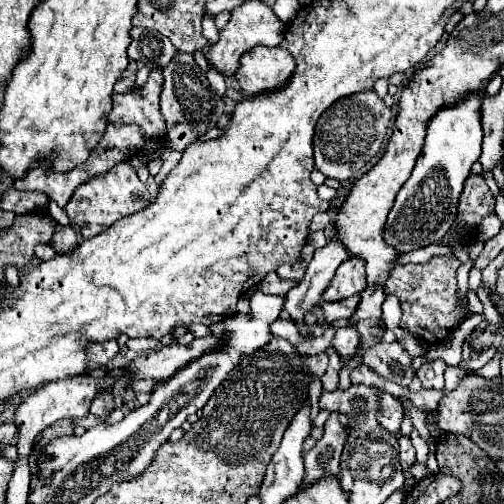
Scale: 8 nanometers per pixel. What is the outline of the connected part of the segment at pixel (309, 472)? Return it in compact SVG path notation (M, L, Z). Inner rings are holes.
M331 412L325 422L325 432L321 440L317 440L317 444L303 454L307 468L301 488L305 488L307 484L317 484L319 478L327 478L327 476L339 478L339 456L343 452L347 434L349 432L339 422L339 414Z

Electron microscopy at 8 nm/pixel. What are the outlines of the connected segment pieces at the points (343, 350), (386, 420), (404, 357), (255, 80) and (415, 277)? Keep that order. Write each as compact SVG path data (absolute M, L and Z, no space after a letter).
M337 328L331 346L335 348L335 352L341 358L341 364L347 364L349 358L355 354L359 344L359 334L355 328Z
M377 392L379 398L379 424L389 430L389 432L397 432L399 424L403 420L403 406L399 404L399 400L395 396L391 396L389 392Z
M375 344L373 348L363 350L363 360L369 368L381 374L387 380L413 380L415 370L411 356L397 344Z
M257 46L243 54L235 78L249 96L259 96L283 88L295 66L295 58L287 50Z
M433 256L425 264L405 264L393 268L385 284L385 292L395 294L401 300L403 316L399 326L411 332L417 340L427 344L441 342L467 318L467 302L461 302L457 296L457 268L459 264L453 264L453 256Z

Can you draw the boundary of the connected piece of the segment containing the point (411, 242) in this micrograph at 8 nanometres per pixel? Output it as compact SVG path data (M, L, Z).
M475 92L455 106L439 110L427 126L427 136L411 178L403 184L395 198L395 206L385 222L383 240L397 252L411 252L435 242L441 242L457 220L459 194L469 178L473 162L481 154L481 92Z

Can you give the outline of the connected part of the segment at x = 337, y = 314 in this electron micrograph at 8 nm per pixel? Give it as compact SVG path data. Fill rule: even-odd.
M349 296L345 300L337 300L337 302L323 302L321 308L325 312L325 322L333 322L339 318L351 318L359 306L361 296Z

